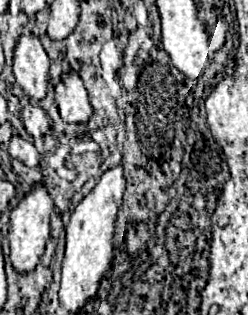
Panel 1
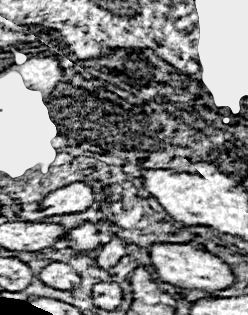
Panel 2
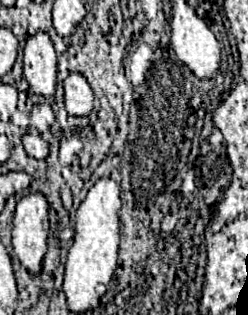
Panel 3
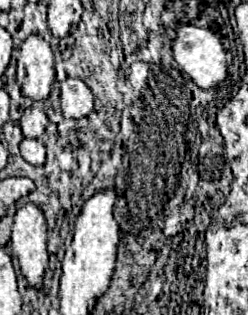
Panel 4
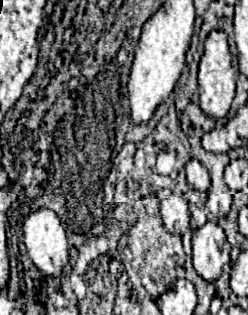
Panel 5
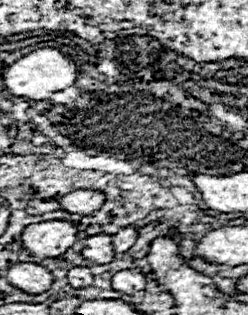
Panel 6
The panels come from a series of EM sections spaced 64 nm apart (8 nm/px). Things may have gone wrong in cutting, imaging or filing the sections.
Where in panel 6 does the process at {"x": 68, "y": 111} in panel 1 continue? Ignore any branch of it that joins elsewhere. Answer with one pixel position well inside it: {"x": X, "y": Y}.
{"x": 84, "y": 202}

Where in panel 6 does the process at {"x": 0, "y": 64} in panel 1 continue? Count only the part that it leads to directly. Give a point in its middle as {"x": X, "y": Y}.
{"x": 29, "y": 277}

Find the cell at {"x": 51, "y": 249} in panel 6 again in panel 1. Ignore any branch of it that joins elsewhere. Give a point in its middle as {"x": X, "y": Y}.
{"x": 31, "y": 64}

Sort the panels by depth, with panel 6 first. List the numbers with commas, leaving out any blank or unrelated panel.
6, 5, 4, 3, 2, 1

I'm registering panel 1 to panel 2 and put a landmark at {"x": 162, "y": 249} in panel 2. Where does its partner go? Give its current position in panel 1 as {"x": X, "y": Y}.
{"x": 41, "y": 209}

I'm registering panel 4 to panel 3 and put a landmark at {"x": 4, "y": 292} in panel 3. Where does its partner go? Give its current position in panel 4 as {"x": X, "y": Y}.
{"x": 4, "y": 289}

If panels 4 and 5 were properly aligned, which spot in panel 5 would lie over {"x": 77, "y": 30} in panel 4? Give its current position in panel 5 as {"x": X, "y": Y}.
{"x": 167, "y": 288}

